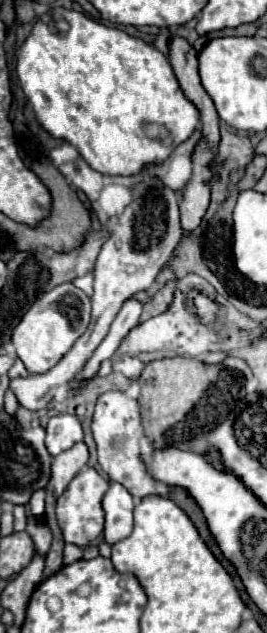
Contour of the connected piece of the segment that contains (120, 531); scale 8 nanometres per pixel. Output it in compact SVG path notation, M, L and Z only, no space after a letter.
M111 484L105 498L103 498L103 510L105 510L105 532L103 540L113 546L121 540L125 540L133 530L133 498L121 484Z

